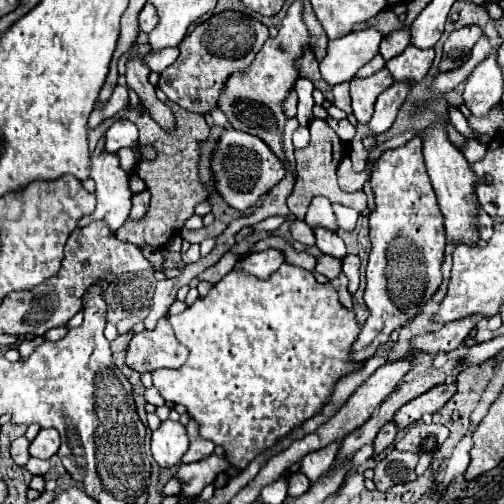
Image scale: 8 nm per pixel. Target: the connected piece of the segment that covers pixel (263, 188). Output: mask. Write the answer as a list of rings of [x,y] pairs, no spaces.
[[[228,127],[222,133],[222,139],[218,141],[218,149],[212,159],[212,171],[216,177],[218,193],[230,207],[238,211],[254,207],[256,201],[262,195],[266,195],[286,175],[284,163],[278,157],[274,157],[274,151],[260,137],[236,131],[232,127]]]

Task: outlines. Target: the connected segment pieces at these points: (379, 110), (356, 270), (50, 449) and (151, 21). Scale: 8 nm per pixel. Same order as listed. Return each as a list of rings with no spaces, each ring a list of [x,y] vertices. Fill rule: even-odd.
[[[394,81],[386,91],[380,93],[380,97],[376,101],[374,115],[368,123],[368,127],[372,129],[374,135],[380,135],[392,127],[396,113],[400,109],[400,105],[404,103],[410,87],[412,87],[412,83],[408,83],[408,81]]]
[[[346,255],[342,259],[342,271],[346,273],[350,285],[348,285],[348,291],[354,293],[360,285],[360,259],[356,255]]]
[[[40,429],[36,439],[30,443],[30,457],[50,459],[60,447],[60,435],[56,429]]]
[[[152,3],[144,5],[144,9],[140,11],[140,17],[138,17],[138,23],[140,23],[140,31],[144,31],[144,33],[150,33],[158,25],[158,15],[156,15],[156,9]]]

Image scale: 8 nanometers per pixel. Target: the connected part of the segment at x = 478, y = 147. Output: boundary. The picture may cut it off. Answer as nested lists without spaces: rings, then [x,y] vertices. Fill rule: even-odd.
[[[469,139],[466,140],[462,153],[465,159],[470,164],[473,164],[481,160],[485,156],[486,151],[487,151],[487,146],[482,145],[482,143],[480,143],[479,141]]]

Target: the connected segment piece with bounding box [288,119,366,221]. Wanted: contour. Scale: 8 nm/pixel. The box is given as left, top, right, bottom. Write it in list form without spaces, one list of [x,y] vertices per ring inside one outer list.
[[[312,119],[310,125],[308,125],[308,129],[310,129],[310,145],[304,147],[304,149],[296,149],[294,151],[294,155],[296,155],[297,177],[294,191],[288,197],[288,209],[290,209],[290,213],[294,213],[302,221],[304,215],[306,215],[306,209],[308,209],[310,201],[316,195],[324,195],[332,203],[342,203],[342,205],[352,207],[352,209],[356,209],[356,211],[362,213],[366,209],[366,193],[363,190],[347,193],[342,191],[338,187],[338,183],[336,183],[336,167],[338,167],[338,163],[342,161],[342,155],[344,155],[344,145],[342,145],[340,137],[334,133],[334,129],[324,119]]]

